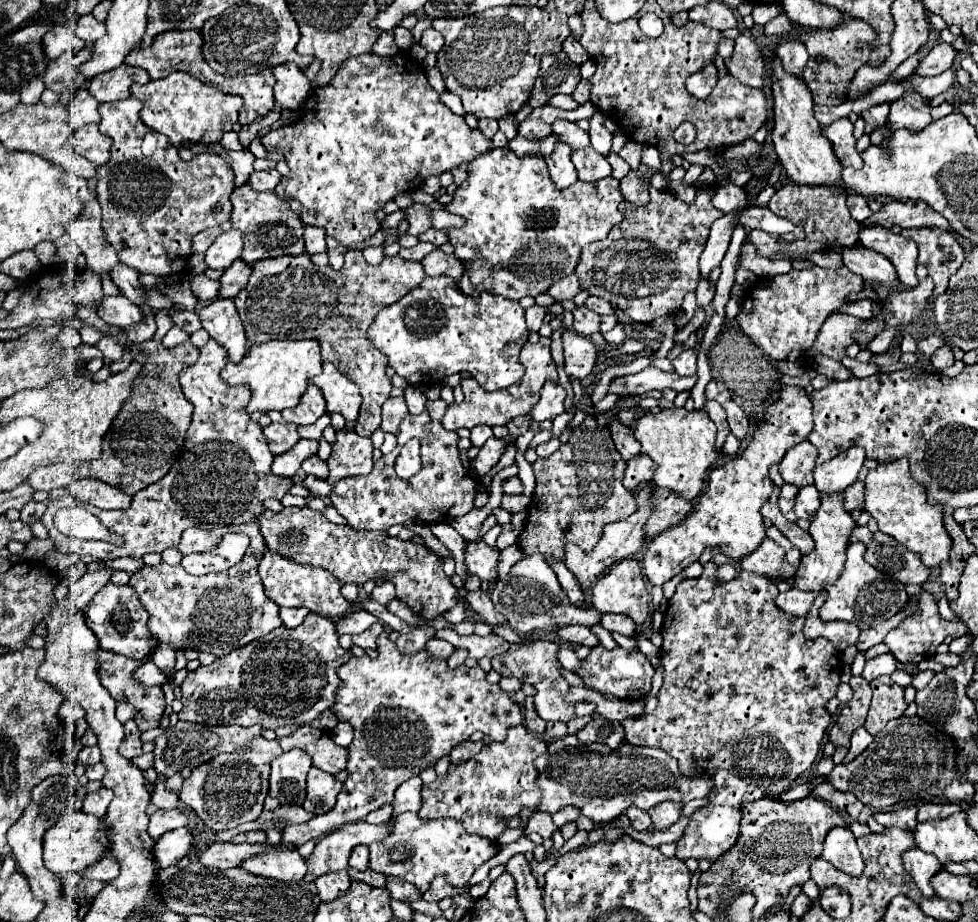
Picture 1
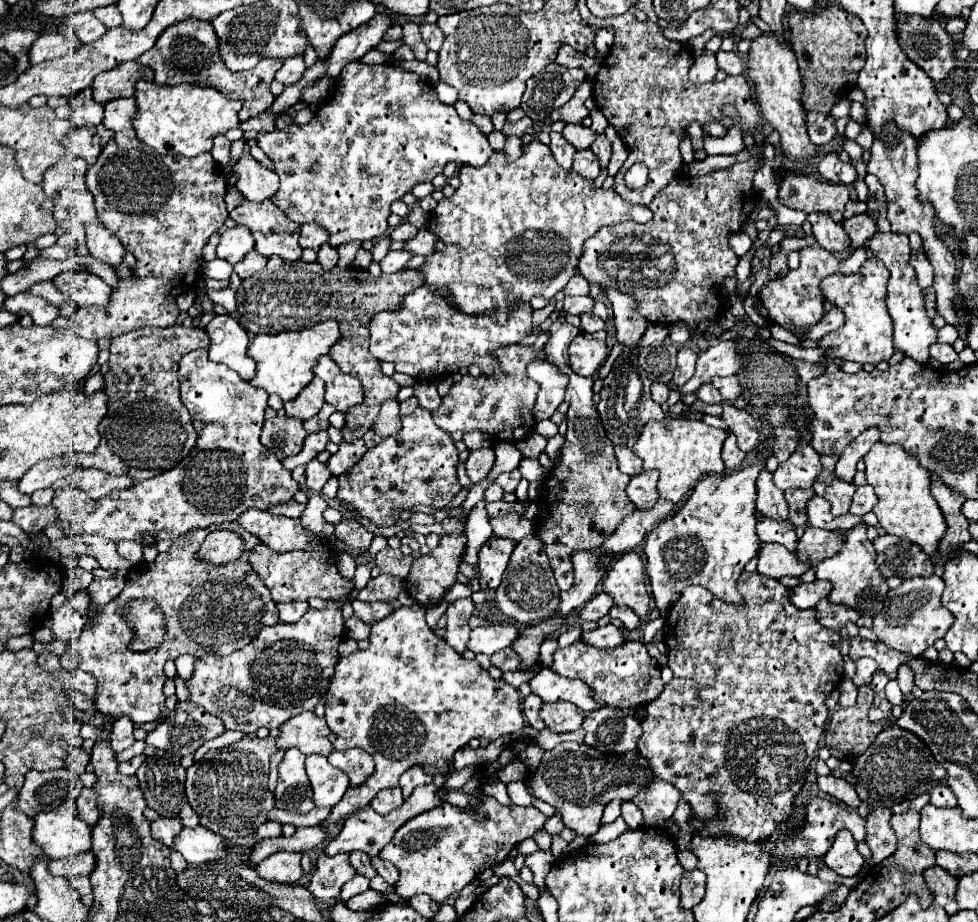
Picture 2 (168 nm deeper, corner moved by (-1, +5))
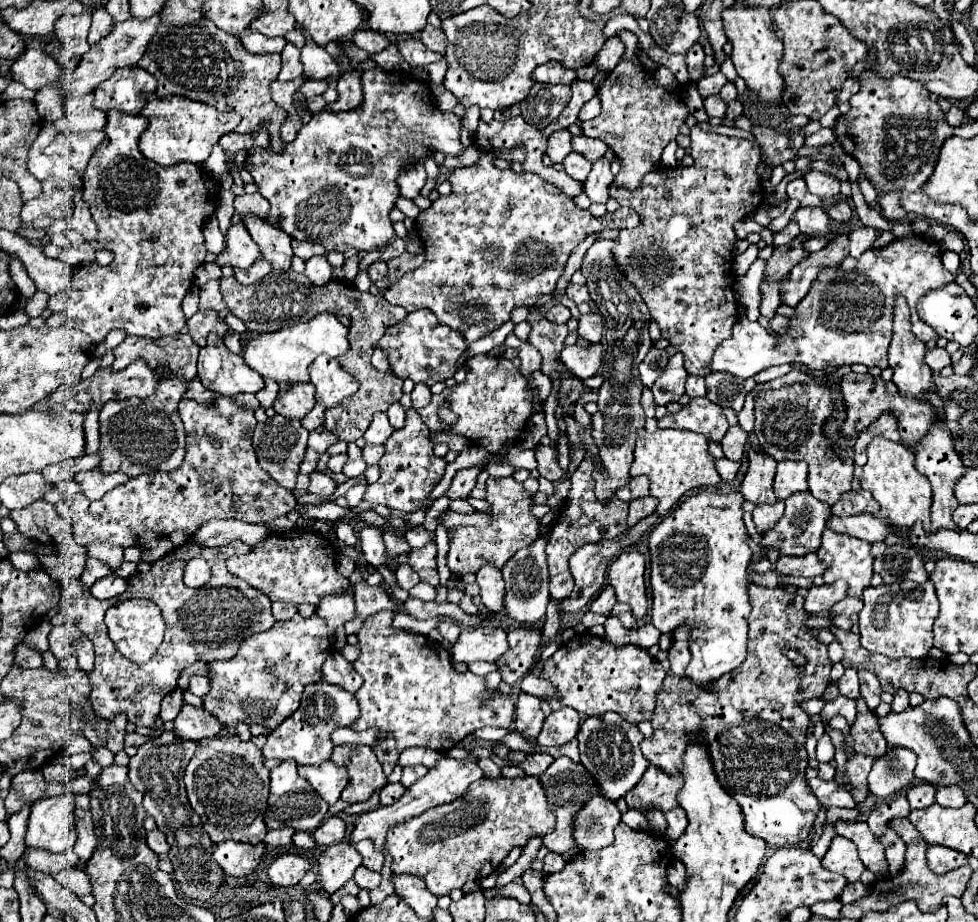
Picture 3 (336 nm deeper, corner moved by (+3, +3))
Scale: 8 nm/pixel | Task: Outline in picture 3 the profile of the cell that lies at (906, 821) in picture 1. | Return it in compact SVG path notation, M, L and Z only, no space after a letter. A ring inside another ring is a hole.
M921 783L907 791L907 801L911 809L923 809L935 803L935 785Z

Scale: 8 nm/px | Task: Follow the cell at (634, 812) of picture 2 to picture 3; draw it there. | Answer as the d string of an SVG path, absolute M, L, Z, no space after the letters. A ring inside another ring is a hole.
M593 797L577 815L575 839L581 849L603 849L613 843L613 829L621 823L621 813L613 801Z

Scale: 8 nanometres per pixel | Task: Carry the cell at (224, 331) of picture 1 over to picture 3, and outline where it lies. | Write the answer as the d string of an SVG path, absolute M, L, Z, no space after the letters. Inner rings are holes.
M211 333L207 339L209 343L201 347L197 365L197 375L205 387L229 397L263 389L263 377L247 367L241 355L231 353L221 335Z

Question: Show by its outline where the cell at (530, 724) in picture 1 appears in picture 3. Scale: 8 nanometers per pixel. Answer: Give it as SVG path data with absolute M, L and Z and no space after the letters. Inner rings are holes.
M519 693L517 703L515 703L515 727L521 735L535 739L541 731L541 723L543 723L545 715L541 711L539 699L533 699L527 693Z

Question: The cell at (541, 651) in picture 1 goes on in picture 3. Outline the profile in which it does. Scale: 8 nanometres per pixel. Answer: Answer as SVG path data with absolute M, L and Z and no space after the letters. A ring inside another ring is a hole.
M557 709L543 721L543 729L537 737L539 745L563 745L571 741L579 731L579 713L575 709Z

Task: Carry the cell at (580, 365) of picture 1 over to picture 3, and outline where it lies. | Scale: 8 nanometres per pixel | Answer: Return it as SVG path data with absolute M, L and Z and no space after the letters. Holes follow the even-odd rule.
M577 343L567 345L563 347L559 357L569 367L569 371L573 371L575 377L587 379L593 377L603 363L603 345L601 343L593 343L589 347L579 347Z

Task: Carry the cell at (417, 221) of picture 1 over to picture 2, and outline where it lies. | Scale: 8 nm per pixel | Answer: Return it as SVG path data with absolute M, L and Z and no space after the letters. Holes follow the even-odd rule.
M403 221L399 227L395 227L393 231L391 231L391 241L409 241L409 239L413 239L417 235L417 227L413 227L411 223L407 223L407 221Z

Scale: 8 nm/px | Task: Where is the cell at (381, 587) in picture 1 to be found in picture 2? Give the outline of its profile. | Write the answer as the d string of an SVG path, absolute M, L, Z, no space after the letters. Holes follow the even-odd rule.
M385 547L385 549L381 549L377 553L375 561L377 561L377 567L381 569L381 573L389 573L389 575L405 579L409 575L413 557L411 555L403 555L399 549Z

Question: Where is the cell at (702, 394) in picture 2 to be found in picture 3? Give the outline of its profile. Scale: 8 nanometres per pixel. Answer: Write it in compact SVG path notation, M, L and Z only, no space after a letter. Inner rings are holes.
M689 377L685 383L685 393L693 399L693 397L705 397L705 379L703 377Z

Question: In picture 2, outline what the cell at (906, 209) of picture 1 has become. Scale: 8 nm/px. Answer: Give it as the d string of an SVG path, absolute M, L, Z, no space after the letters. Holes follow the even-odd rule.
M869 213L863 215L855 215L847 221L843 221L843 229L845 233L851 237L853 241L853 249L861 247L865 241L869 241L869 237L873 237L877 233L877 225L875 219Z

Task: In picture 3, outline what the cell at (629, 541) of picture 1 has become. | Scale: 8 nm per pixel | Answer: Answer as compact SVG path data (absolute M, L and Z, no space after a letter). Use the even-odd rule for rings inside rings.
M517 627L507 631L509 651L503 653L501 659L497 659L497 667L503 675L503 681L515 685L531 671L541 647L541 637L543 631L533 627Z

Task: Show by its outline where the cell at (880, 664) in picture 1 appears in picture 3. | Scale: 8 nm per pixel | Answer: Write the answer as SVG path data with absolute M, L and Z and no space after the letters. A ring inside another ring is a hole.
M847 669L845 675L839 679L839 691L845 697L857 699L859 697L859 677L857 677L857 669Z

